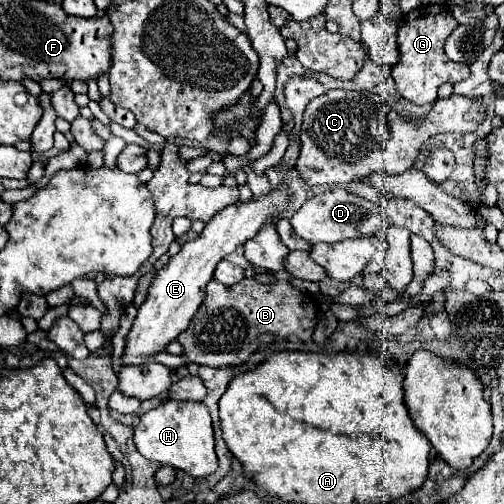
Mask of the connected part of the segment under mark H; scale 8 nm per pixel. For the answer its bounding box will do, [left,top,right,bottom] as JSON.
[135,401,217,477]

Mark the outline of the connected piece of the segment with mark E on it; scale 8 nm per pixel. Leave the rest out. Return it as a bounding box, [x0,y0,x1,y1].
[121,187,289,365]

